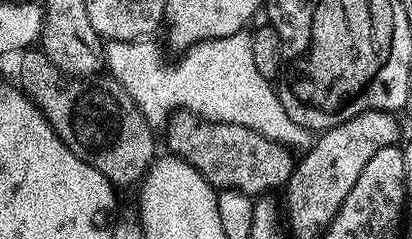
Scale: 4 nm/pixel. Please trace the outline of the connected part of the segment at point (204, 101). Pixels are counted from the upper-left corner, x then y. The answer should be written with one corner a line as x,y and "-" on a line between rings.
248,33
206,38
203,42
194,43
182,54
185,55
174,66
165,66
153,40
109,40
103,46
103,66
108,77
114,78
125,89
127,96
135,100
135,108
143,112
154,128
164,127
174,110
183,109
201,118
210,118
212,122
251,128
286,148
305,148
310,145
310,131
295,124
295,120
287,116
274,83
264,78
259,68
255,68

